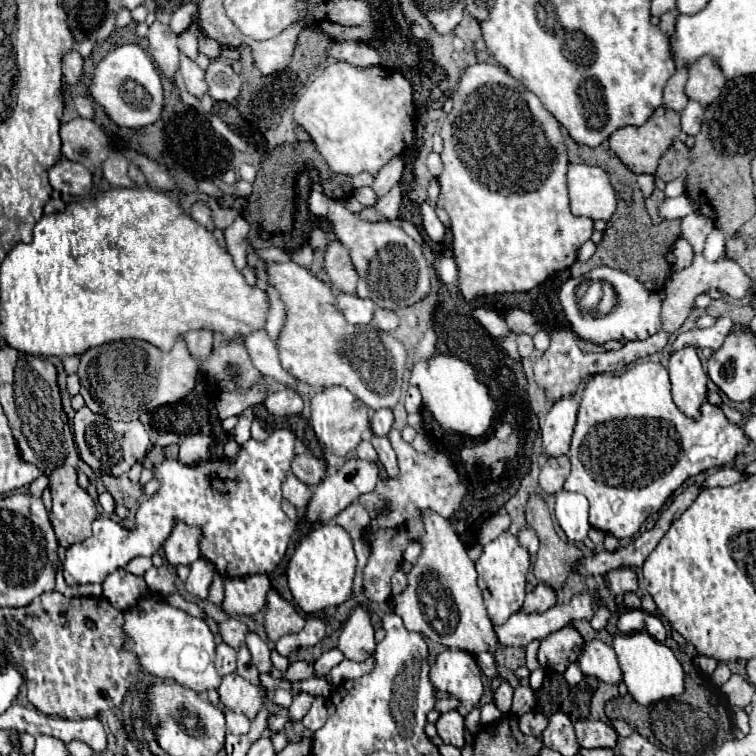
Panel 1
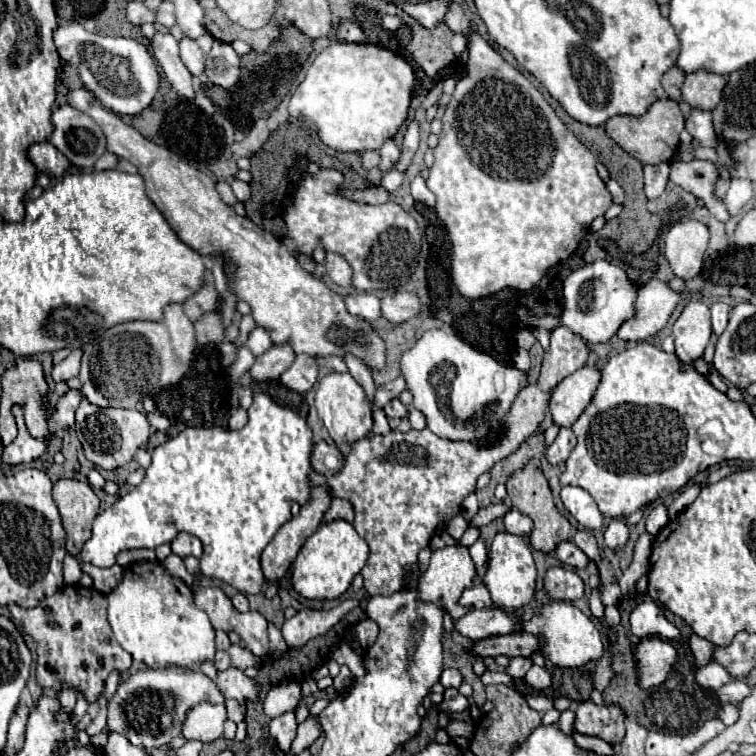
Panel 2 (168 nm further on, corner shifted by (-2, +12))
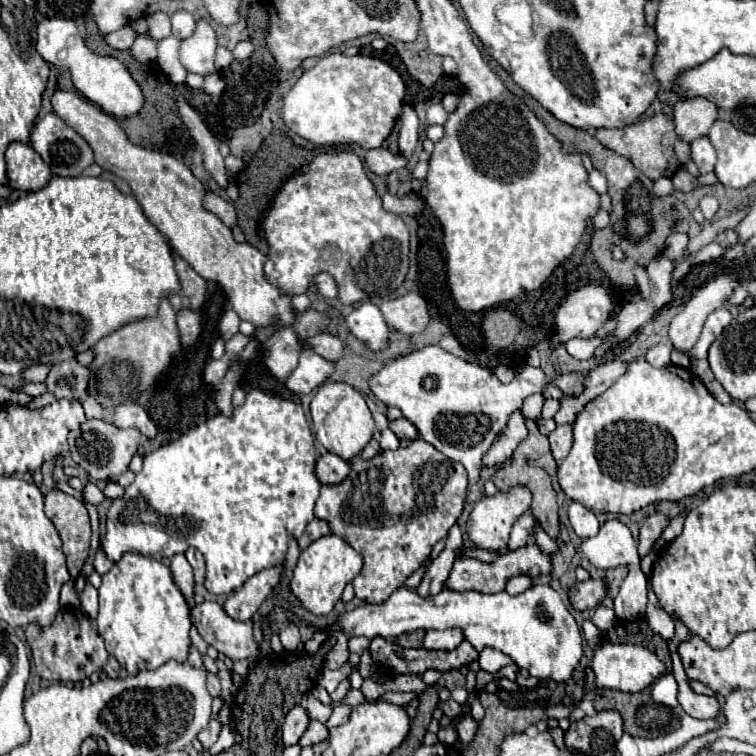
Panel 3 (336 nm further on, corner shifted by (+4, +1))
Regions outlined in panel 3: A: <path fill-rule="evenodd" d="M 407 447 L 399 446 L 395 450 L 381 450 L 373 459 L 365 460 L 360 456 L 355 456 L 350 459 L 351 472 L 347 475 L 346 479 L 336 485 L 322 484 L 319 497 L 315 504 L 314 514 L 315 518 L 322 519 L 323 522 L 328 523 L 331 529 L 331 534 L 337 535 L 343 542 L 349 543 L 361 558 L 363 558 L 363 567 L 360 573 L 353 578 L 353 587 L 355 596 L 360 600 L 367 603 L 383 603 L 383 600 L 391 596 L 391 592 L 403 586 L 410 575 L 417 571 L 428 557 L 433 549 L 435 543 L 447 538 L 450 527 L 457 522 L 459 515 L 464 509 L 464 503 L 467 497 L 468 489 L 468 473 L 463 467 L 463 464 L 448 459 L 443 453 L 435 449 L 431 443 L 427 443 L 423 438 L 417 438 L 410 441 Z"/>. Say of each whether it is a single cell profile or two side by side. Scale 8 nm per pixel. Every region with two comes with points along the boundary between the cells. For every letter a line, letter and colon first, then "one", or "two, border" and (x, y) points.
A: one

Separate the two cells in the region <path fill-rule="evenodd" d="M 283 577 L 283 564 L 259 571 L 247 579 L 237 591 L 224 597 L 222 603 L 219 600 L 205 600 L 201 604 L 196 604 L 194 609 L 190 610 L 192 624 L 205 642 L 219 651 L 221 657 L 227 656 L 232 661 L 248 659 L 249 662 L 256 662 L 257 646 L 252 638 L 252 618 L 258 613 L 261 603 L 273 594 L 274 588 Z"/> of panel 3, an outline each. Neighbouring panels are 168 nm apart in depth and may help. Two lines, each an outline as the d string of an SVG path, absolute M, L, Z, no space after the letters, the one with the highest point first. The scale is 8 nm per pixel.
M283 564L271 567L247 579L237 591L224 597L222 607L225 613L239 622L252 622L261 603L273 594L274 588L284 577Z
M204 601L196 604L193 610L190 610L192 624L195 625L199 635L211 647L215 647L221 657L227 656L232 661L248 659L249 662L256 662L257 646L252 638L252 622L239 622L229 617L223 610L221 601Z

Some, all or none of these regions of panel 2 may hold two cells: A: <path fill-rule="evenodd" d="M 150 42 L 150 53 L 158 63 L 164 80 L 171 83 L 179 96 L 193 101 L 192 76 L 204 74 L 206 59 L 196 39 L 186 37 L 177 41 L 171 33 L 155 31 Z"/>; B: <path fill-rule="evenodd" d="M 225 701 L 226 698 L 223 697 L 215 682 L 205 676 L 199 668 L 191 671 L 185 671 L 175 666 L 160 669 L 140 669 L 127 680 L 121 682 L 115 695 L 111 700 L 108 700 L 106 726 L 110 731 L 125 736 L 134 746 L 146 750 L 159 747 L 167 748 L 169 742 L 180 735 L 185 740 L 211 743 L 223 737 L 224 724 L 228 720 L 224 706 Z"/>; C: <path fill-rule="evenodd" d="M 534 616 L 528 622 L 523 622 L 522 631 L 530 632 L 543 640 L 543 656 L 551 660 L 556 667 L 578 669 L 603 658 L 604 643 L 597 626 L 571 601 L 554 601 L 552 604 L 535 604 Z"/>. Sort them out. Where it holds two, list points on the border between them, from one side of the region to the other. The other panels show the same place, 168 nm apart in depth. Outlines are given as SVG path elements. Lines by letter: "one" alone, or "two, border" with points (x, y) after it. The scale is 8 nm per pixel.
A: two, border (179, 41), (177, 43), (179, 57), (192, 75)
B: two, border (223, 704), (199, 701), (184, 716), (180, 734)
C: one

